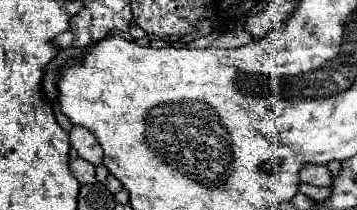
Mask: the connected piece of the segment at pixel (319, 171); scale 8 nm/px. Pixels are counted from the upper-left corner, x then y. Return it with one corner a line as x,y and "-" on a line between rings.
305,165
299,173
301,183
309,183
315,187
329,187
331,185
331,173
327,167
323,165

